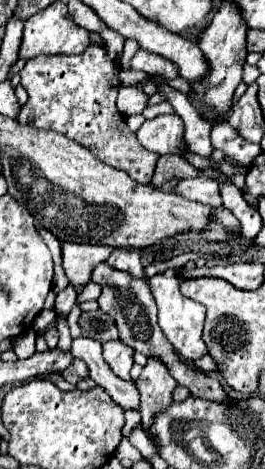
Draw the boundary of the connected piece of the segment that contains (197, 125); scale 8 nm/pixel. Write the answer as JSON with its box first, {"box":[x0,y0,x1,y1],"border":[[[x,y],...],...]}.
{"box":[158,84,218,168],"border":[[[168,84],[160,86],[158,94],[164,96],[174,106],[174,110],[180,114],[180,118],[184,122],[184,138],[189,149],[206,158],[212,168],[218,168],[218,162],[211,159],[214,151],[210,138],[212,124],[199,114],[186,94],[174,90],[172,86],[168,86]]]}

